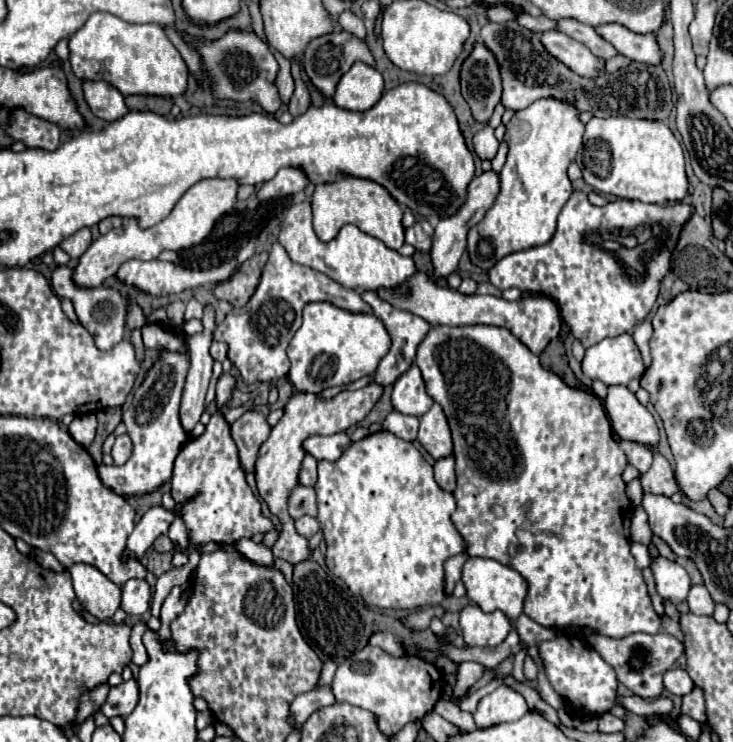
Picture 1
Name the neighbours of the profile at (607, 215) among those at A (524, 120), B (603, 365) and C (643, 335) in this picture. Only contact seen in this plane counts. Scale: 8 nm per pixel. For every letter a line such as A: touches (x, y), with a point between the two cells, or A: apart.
A: touches (534, 245)
B: touches (607, 337)
C: touches (637, 324)

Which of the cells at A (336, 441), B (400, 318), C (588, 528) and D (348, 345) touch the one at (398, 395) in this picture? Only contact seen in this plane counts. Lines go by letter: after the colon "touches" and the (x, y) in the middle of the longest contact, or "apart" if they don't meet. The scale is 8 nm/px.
A: apart
B: touches (402, 373)
C: touches (424, 382)
D: apart

